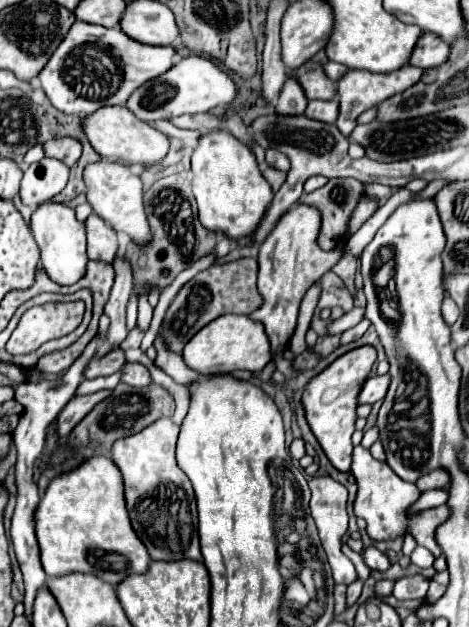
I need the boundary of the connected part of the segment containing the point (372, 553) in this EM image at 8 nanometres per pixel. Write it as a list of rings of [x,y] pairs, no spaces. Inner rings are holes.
[[[365,548],[363,550],[363,558],[365,558],[365,564],[373,570],[387,570],[391,568],[391,562],[387,560],[387,556],[383,552],[379,552],[377,548]]]

